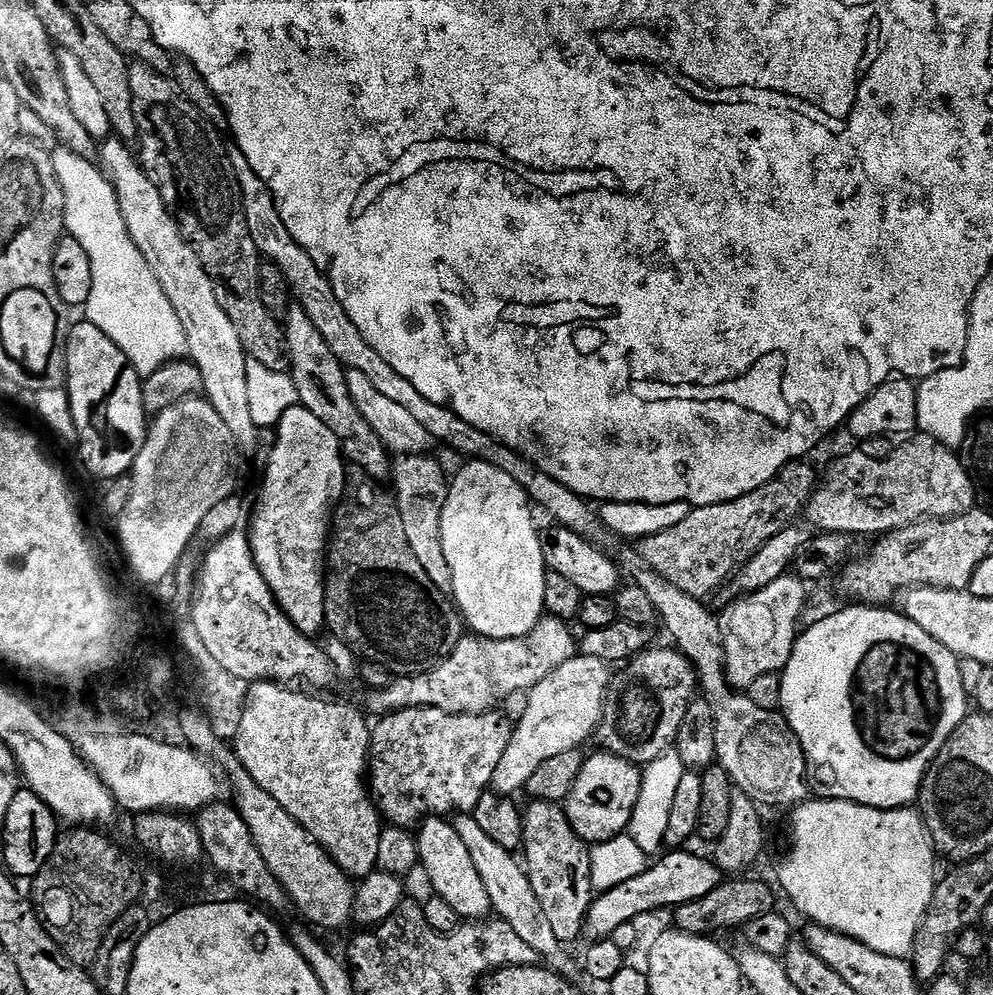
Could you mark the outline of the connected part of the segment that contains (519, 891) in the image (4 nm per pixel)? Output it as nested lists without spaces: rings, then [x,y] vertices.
[[[471,814],[457,815],[451,823],[454,830],[458,830],[458,838],[462,838],[479,876],[482,877],[483,884],[486,885],[486,894],[490,894],[492,912],[499,919],[507,922],[510,930],[514,930],[514,934],[518,934],[518,938],[522,938],[530,946],[530,950],[534,950],[537,957],[542,958],[543,963],[553,972],[565,978],[571,977],[572,960],[564,953],[565,945],[561,940],[554,938],[554,930],[551,929],[546,914],[542,914],[542,906],[534,895],[534,886],[530,886],[530,878],[523,863],[513,853],[498,846],[498,842],[493,842],[487,837]]]

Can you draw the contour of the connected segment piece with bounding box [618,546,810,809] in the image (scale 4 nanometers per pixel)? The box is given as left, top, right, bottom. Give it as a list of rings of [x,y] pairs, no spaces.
[[[628,546],[618,556],[618,564],[625,573],[637,571],[634,583],[646,590],[650,602],[656,607],[659,623],[664,623],[669,638],[673,640],[671,643],[691,662],[703,699],[712,705],[716,760],[731,778],[735,791],[746,794],[765,809],[784,808],[787,804],[796,806],[807,801],[810,796],[806,779],[808,764],[788,721],[779,711],[758,710],[747,694],[733,688],[724,678],[724,647],[717,613],[710,612],[703,599],[684,594],[654,570],[642,566],[633,547]]]

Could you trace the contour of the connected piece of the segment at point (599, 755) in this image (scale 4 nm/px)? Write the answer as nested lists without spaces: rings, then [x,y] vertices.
[[[596,750],[593,756],[585,759],[566,799],[568,824],[585,844],[595,846],[627,833],[639,798],[641,777],[642,772],[637,765],[603,750]]]

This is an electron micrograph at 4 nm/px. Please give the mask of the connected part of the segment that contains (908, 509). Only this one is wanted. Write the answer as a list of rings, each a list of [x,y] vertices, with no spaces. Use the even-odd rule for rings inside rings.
[[[923,434],[909,435],[897,444],[900,445],[881,460],[876,456],[867,456],[864,452],[848,452],[841,460],[836,460],[829,466],[828,473],[825,476],[823,473],[822,479],[806,501],[808,520],[816,527],[817,533],[843,532],[853,538],[879,538],[925,518],[960,516],[974,508],[972,483],[964,463],[953,449],[939,444],[932,436]]]

